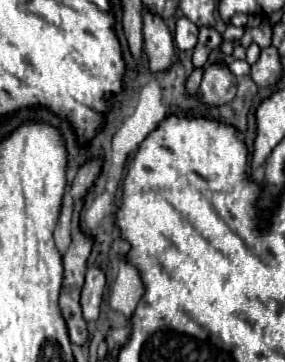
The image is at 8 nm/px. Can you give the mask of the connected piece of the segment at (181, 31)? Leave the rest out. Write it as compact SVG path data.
M178 18L176 20L176 32L174 32L174 40L176 40L176 46L184 52L188 50L194 50L196 42L198 42L198 28L188 22L188 18Z

